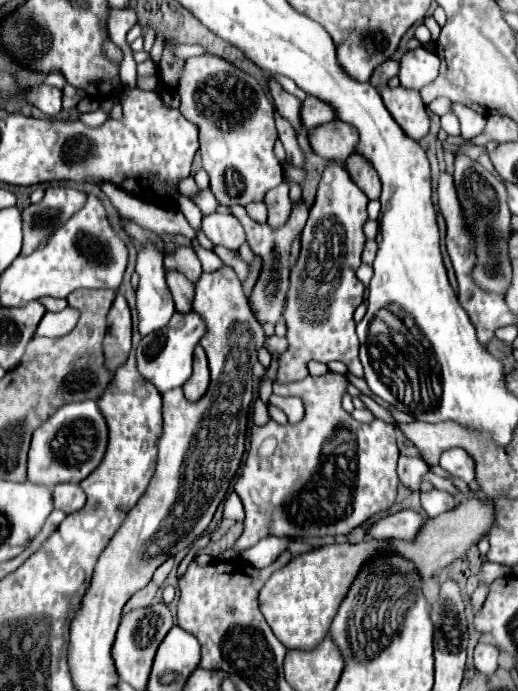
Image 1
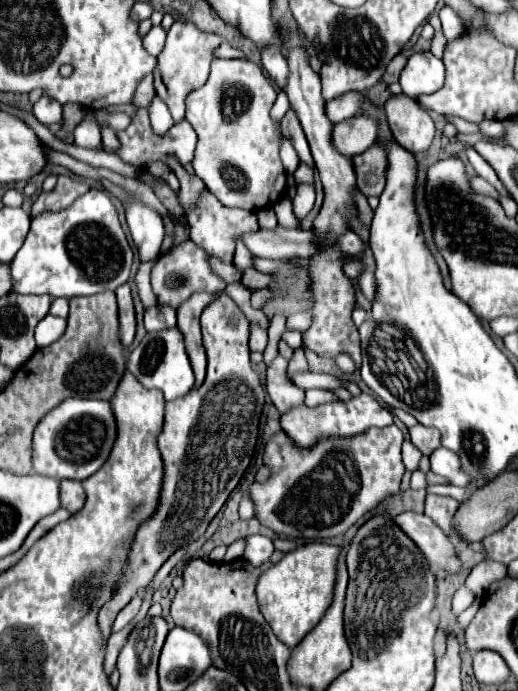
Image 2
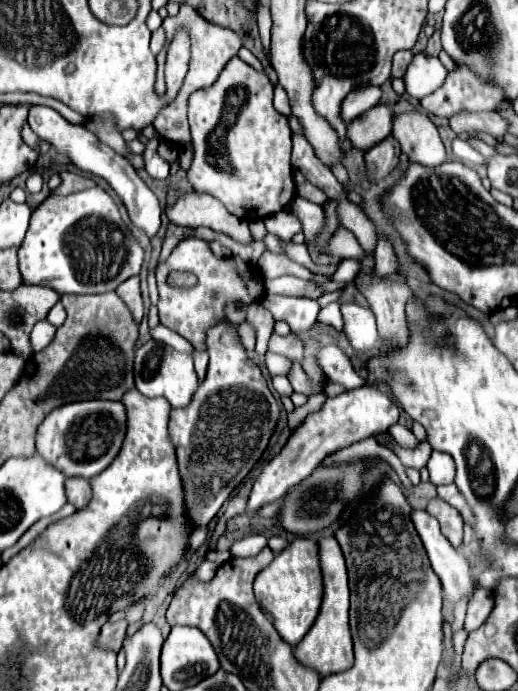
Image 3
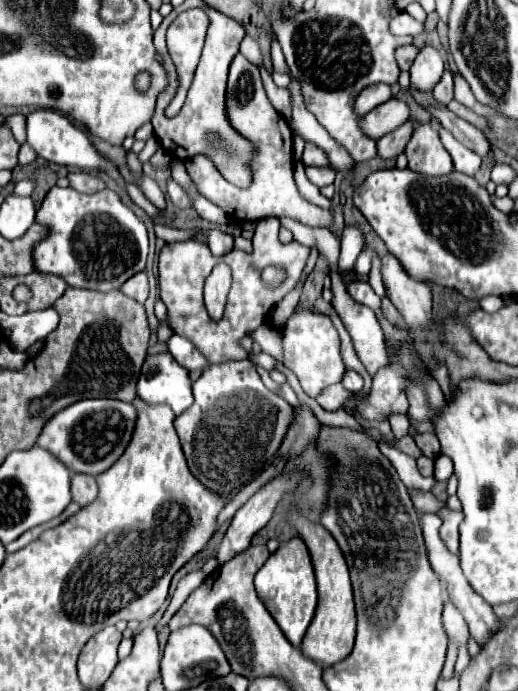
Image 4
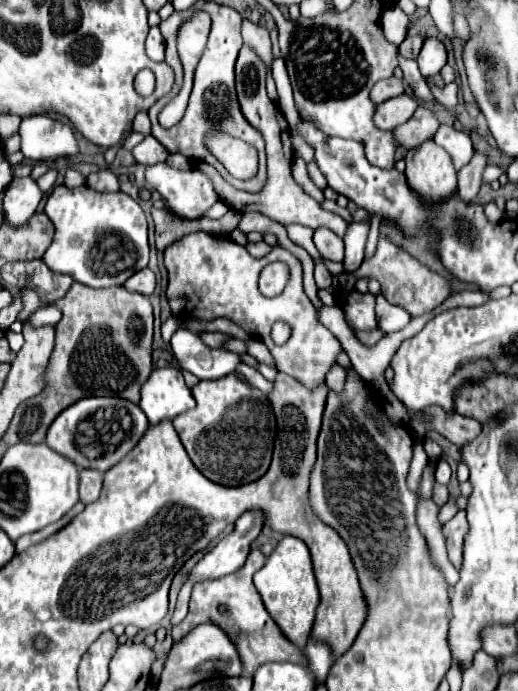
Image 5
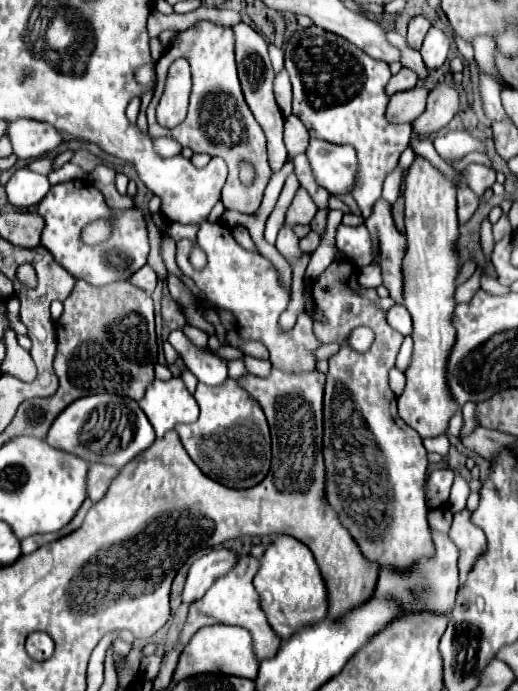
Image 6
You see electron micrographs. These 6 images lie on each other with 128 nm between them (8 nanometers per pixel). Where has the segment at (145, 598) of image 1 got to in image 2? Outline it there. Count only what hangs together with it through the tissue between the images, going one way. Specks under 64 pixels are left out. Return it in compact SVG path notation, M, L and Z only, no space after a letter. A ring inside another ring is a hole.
M132 598L132 602L116 616L116 620L114 620L114 624L112 624L112 632L118 632L118 630L122 630L136 614L138 614L138 610L140 610L140 604L142 604L142 600L140 598Z

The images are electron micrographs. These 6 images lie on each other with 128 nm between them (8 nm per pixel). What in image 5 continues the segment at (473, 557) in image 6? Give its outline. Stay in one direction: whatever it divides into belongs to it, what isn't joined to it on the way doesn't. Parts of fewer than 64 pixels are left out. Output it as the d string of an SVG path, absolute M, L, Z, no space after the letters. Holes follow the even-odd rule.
M460 510L450 522L444 524L444 536L446 536L446 548L450 562L460 570L462 568L462 554L464 554L464 538L468 534L468 522L466 512Z

